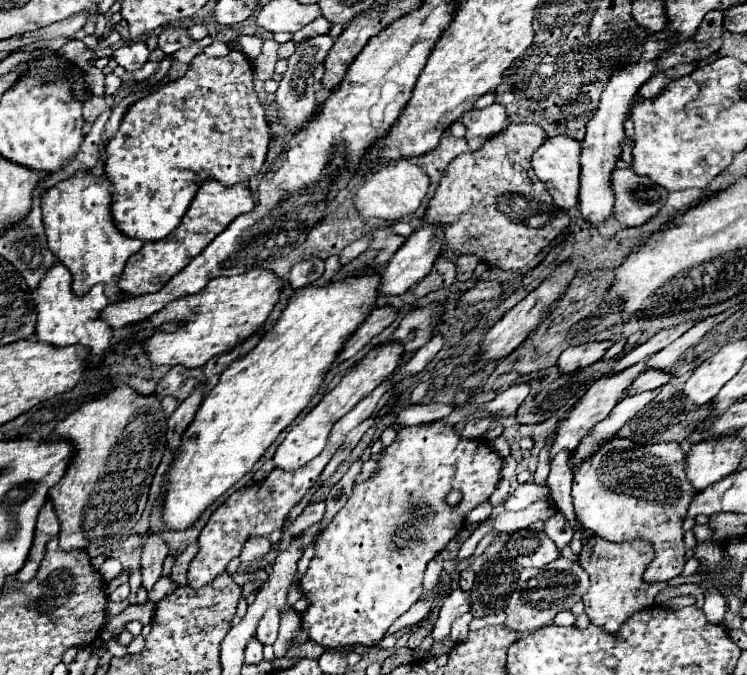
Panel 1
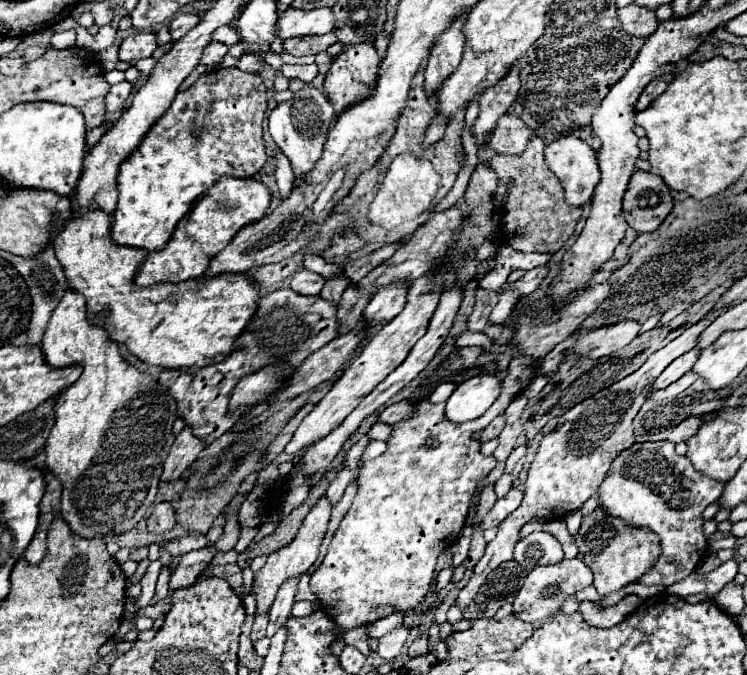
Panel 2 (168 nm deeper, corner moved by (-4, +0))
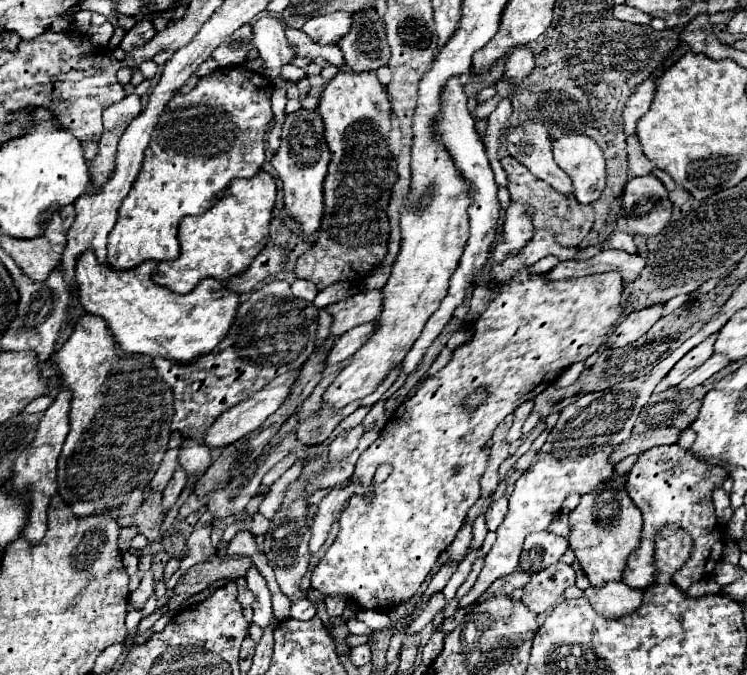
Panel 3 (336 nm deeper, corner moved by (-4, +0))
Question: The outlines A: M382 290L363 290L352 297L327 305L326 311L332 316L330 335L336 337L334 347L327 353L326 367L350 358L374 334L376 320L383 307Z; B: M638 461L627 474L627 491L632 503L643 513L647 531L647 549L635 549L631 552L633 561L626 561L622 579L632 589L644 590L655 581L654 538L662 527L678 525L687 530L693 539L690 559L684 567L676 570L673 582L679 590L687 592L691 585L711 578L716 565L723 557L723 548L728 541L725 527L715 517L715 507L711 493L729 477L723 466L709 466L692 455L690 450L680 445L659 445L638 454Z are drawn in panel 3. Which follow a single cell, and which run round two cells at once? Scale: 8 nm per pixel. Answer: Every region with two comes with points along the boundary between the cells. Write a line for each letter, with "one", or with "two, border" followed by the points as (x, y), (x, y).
A: two, border (375, 322), (364, 322), (336, 338)
B: one

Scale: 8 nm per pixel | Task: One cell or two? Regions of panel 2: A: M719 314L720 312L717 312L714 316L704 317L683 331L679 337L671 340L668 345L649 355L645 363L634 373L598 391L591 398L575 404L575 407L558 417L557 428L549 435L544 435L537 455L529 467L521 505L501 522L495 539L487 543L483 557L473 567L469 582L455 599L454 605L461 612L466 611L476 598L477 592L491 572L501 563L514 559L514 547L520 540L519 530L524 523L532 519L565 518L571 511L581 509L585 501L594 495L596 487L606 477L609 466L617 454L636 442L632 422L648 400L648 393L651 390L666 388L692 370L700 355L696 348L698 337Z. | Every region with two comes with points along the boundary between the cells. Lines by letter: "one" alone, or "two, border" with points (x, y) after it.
A: two, border (695, 348), (691, 348), (675, 358), (651, 383), (650, 387), (652, 389)

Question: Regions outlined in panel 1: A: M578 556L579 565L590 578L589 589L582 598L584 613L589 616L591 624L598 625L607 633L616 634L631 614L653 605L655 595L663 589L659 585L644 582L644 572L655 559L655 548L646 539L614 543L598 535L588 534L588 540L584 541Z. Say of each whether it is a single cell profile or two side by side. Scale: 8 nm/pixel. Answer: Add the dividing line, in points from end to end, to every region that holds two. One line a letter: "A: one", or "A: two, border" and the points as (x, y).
A: one

